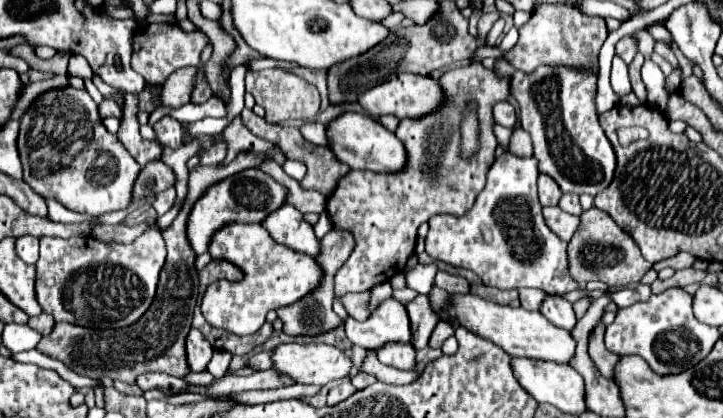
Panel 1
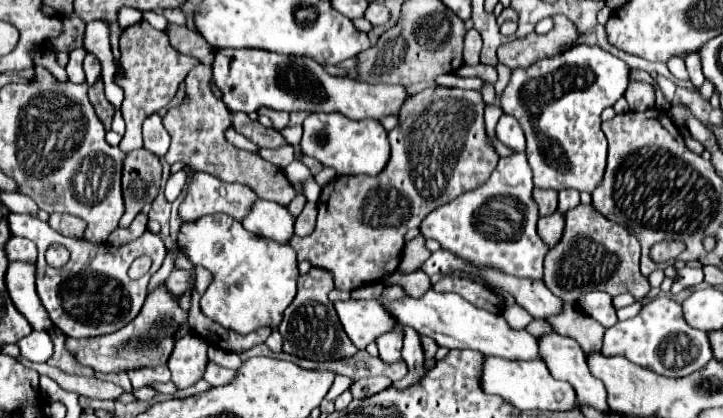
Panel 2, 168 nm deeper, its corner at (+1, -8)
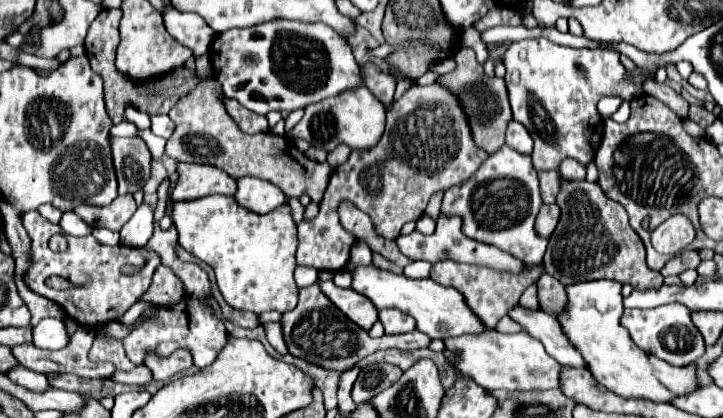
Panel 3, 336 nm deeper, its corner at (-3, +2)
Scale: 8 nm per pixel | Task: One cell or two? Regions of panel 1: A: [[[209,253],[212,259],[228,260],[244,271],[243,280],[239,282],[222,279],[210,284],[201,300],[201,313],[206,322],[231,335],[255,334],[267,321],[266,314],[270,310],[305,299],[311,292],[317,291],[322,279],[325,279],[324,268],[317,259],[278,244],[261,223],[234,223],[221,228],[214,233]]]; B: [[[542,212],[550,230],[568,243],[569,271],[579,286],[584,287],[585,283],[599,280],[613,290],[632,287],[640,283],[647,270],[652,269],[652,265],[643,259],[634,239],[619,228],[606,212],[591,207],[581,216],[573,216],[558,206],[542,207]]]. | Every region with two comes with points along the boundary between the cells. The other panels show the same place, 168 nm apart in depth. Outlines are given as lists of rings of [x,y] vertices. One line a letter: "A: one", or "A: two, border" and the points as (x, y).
A: one
B: two, border (579, 216), (579, 225), (568, 243)

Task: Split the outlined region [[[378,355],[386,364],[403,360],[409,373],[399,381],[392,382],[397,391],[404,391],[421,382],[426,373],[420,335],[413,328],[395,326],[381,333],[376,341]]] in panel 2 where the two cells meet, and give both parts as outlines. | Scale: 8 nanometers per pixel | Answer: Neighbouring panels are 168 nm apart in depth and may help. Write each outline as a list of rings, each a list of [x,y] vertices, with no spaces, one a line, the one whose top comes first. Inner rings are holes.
[[[395,326],[390,328],[388,332],[381,333],[378,336],[376,344],[378,347],[378,355],[386,364],[401,360],[401,352],[404,341],[404,327]]]
[[[404,327],[404,341],[402,346],[401,357],[407,365],[409,373],[399,381],[392,382],[392,386],[397,391],[404,391],[409,387],[421,382],[426,373],[420,335],[413,328]]]

